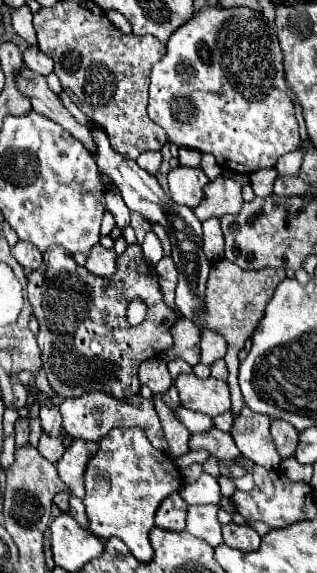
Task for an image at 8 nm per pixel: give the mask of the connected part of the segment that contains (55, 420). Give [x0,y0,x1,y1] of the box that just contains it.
[39,405,61,437]

